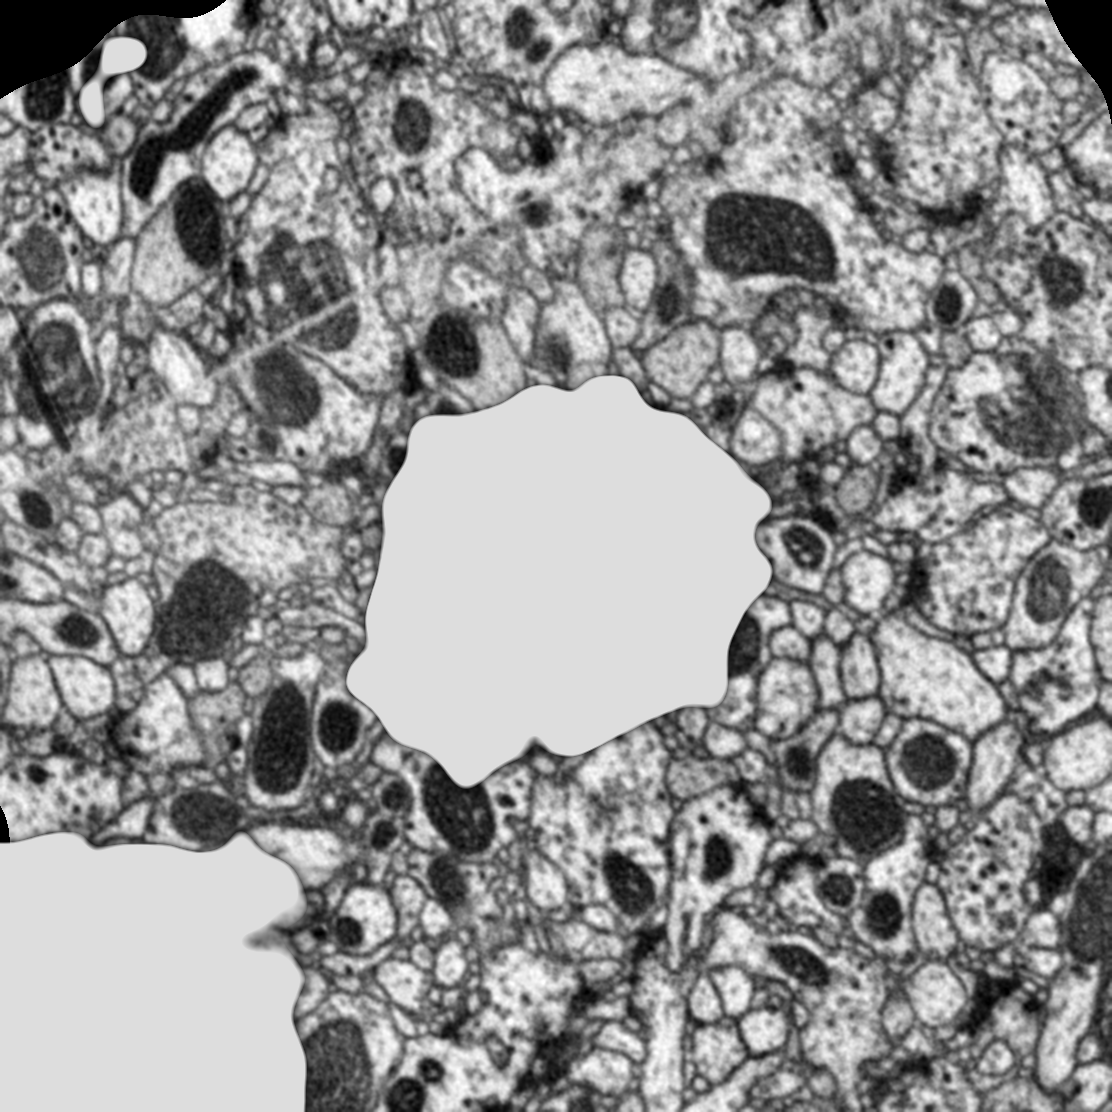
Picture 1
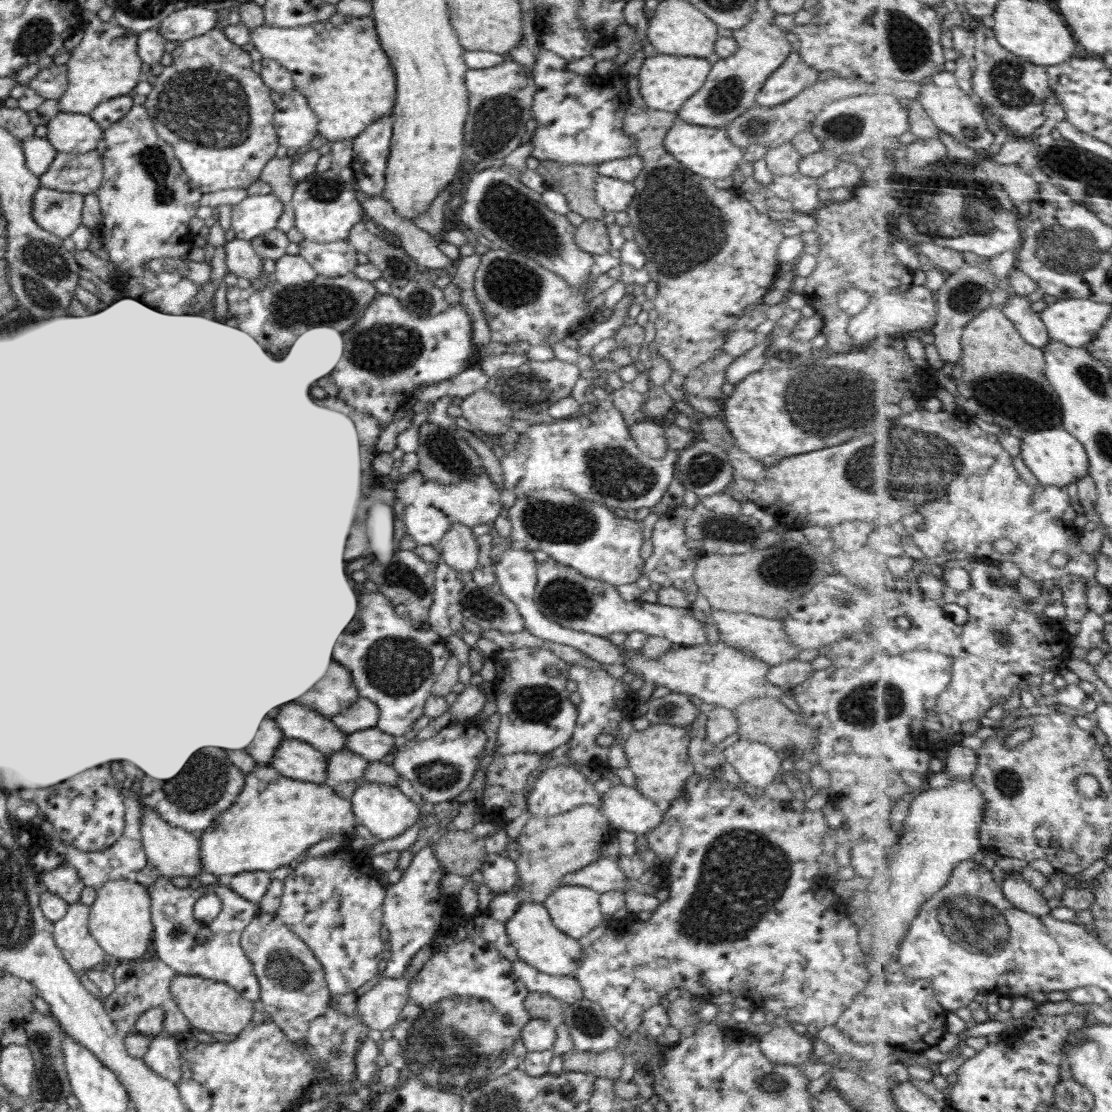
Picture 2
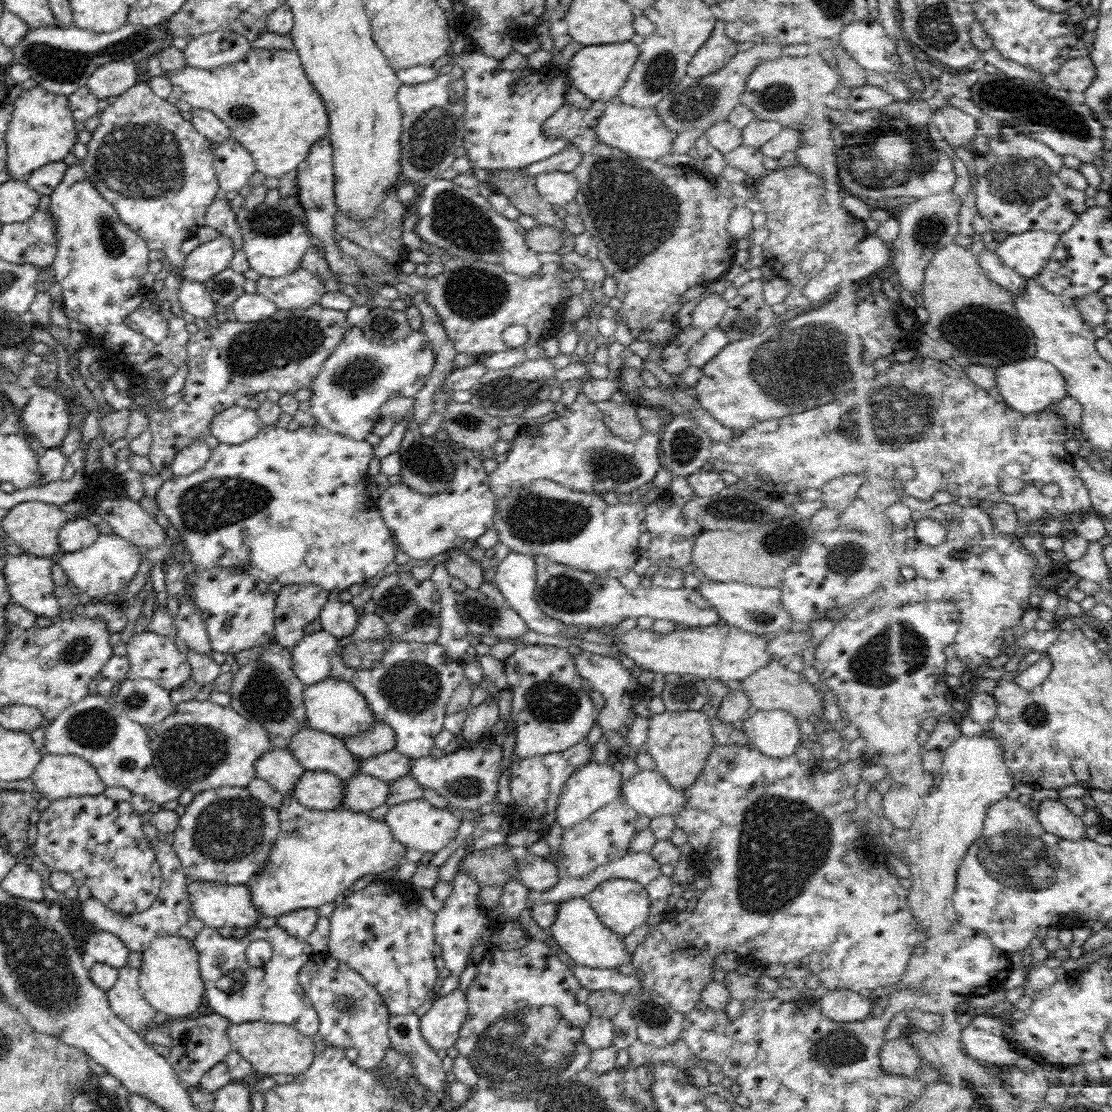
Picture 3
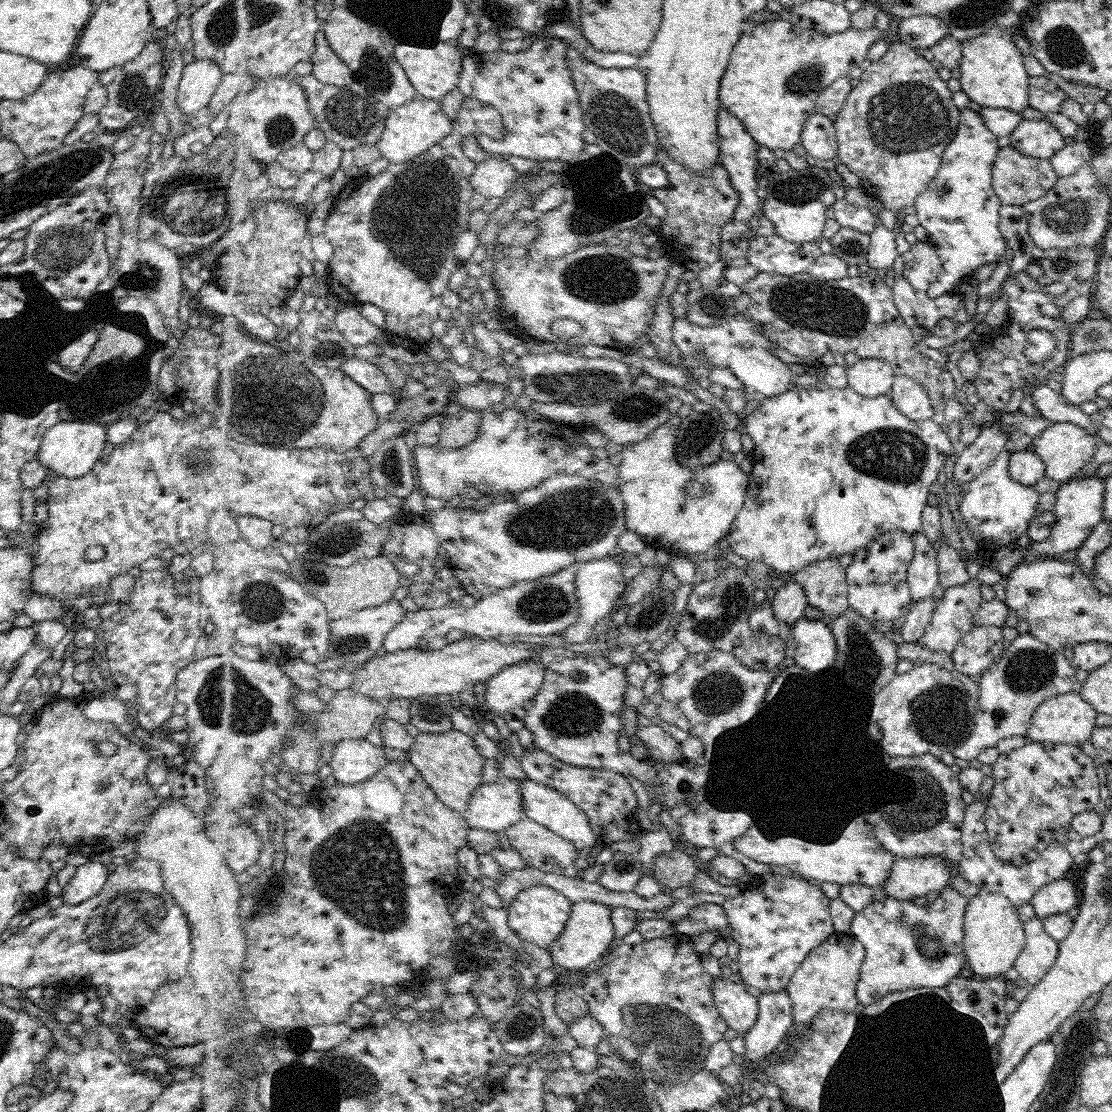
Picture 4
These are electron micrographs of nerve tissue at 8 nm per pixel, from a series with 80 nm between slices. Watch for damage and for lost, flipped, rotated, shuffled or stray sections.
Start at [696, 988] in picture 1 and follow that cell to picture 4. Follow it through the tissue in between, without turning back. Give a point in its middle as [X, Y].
[1026, 468]

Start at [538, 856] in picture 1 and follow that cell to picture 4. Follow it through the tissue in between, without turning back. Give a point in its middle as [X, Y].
[872, 377]

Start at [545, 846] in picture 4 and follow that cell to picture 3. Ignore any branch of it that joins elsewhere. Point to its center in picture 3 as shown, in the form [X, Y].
[597, 841]

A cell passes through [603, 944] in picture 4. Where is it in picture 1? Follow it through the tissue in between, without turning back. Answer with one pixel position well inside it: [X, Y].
[904, 359]

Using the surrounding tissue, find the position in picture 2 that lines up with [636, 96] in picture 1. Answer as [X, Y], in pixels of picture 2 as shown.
[920, 849]

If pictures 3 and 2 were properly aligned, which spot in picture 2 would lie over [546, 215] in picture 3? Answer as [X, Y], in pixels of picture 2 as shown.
[594, 217]

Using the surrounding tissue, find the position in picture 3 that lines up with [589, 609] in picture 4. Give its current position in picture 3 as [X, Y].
[521, 597]

